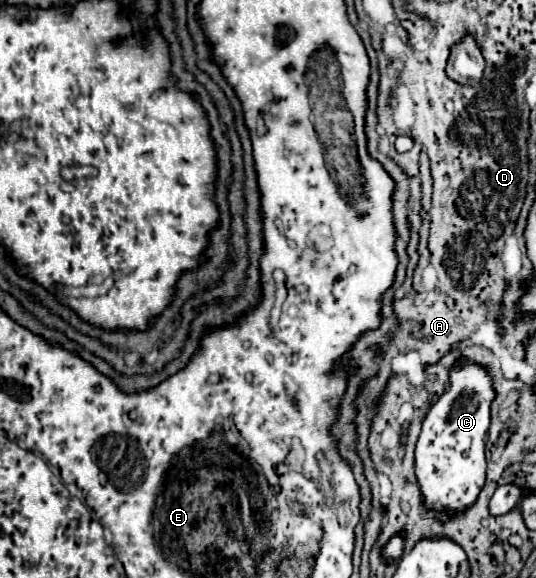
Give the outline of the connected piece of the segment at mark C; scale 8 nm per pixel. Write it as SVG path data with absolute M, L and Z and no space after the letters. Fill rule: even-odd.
M460 355L450 369L448 389L430 407L422 423L422 433L414 451L414 473L422 493L422 507L434 511L440 523L468 511L486 483L486 435L494 399L496 391L490 369L480 363L470 363Z

